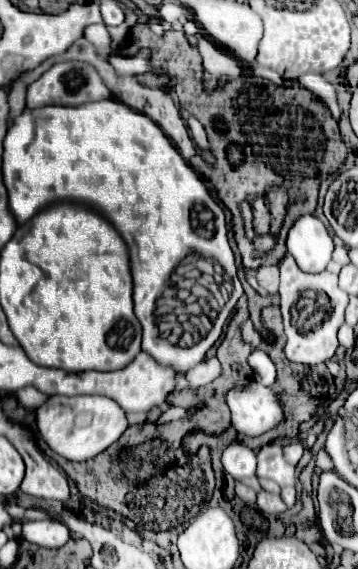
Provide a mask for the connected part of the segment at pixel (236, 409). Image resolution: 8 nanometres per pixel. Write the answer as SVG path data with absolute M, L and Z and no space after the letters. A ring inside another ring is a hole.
M259 383L235 387L227 393L231 409L231 425L249 437L263 435L283 419L283 409L277 395Z

